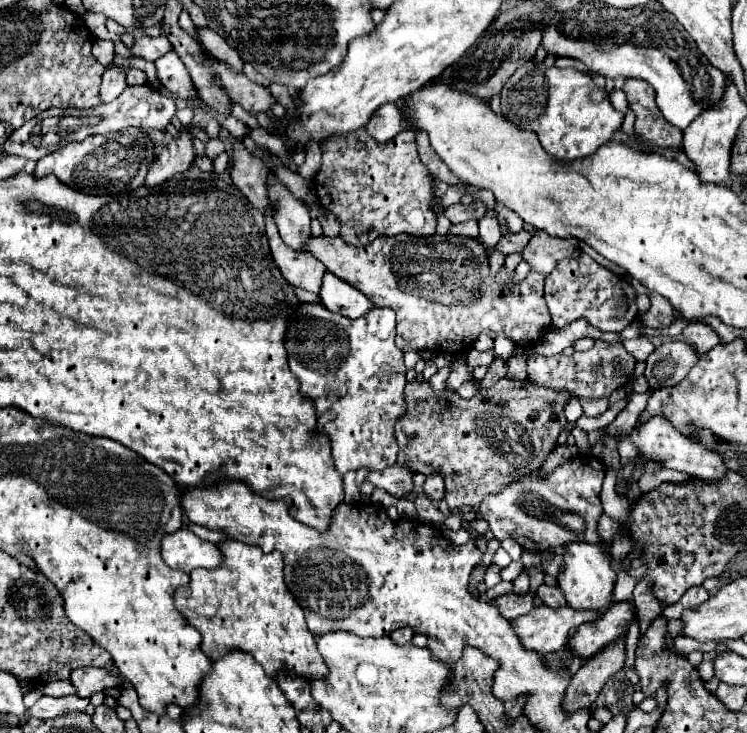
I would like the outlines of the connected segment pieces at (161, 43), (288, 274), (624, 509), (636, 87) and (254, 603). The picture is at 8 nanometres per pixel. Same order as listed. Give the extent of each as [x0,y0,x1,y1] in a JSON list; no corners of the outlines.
[[131,36,173,62],[265,212,327,294],[601,466,629,524],[623,82,683,148],[175,540,327,680]]

